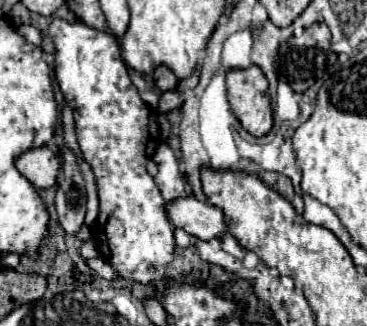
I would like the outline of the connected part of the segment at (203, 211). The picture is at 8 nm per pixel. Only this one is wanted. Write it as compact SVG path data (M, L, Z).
M195 196L167 202L165 212L175 228L185 230L199 240L217 238L225 230L223 212L207 202L197 200Z

